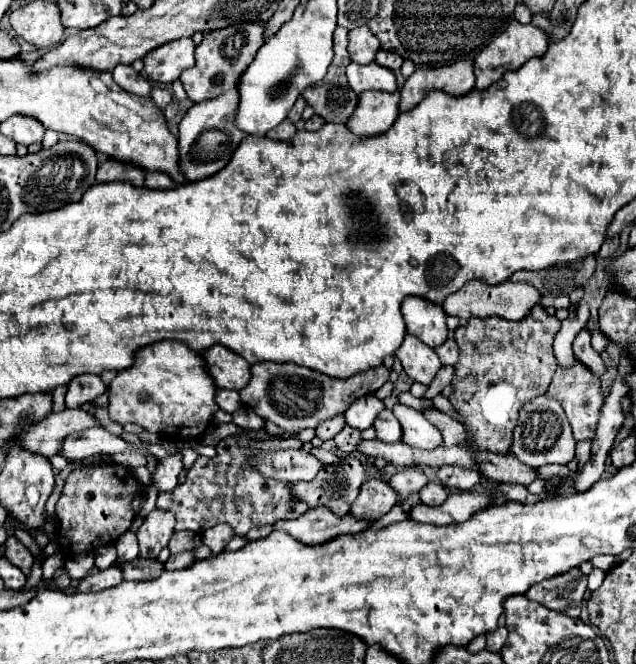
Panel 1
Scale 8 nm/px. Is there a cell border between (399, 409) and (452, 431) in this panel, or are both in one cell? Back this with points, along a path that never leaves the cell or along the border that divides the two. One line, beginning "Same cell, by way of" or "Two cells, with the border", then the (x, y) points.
Two cells, with the border (423, 412), (424, 416), (442, 433), (444, 445)

